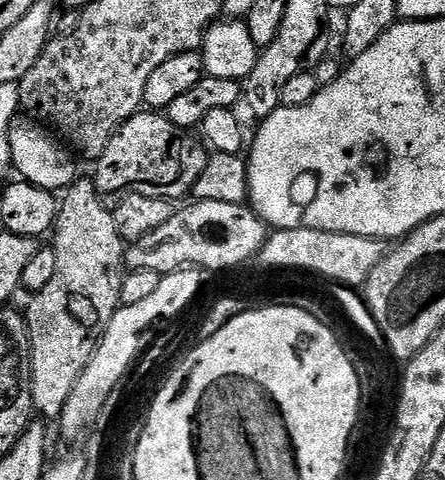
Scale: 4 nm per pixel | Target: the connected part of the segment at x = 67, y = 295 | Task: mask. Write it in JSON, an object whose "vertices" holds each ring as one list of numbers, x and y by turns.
{"vertices":[[78,177,73,180,70,187,65,188,59,199,57,221,55,230,51,235,51,246,55,253,55,273,51,276,51,281,47,281,47,285,43,285,43,289,36,292,36,294,30,298,33,300,29,303,29,311,26,310,24,312,25,324,29,326,29,389,30,395,33,398,33,410,38,416,46,415,46,417,41,416,46,420,60,420,63,409,67,405,67,397,71,397,71,389,75,389,75,385,79,381,83,369,91,361,93,351,97,348,97,342,99,342,101,335,107,329,111,317,117,312,118,307,121,306,121,286,127,274,127,268,125,266,127,244,124,239,119,237,119,229,115,229,115,217,113,216,112,210,110,210,108,206,104,207,101,203,104,203,102,196,98,195,97,184,92,178,84,179,84,177]]}

